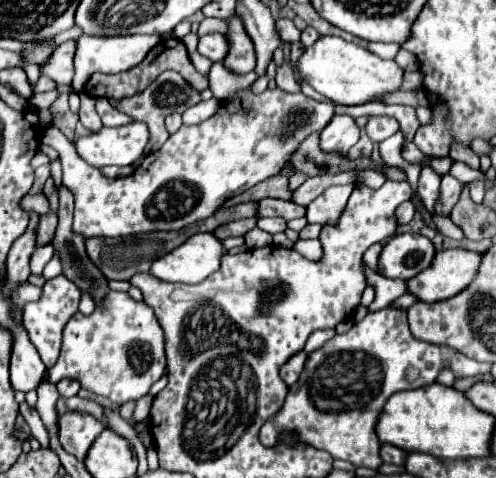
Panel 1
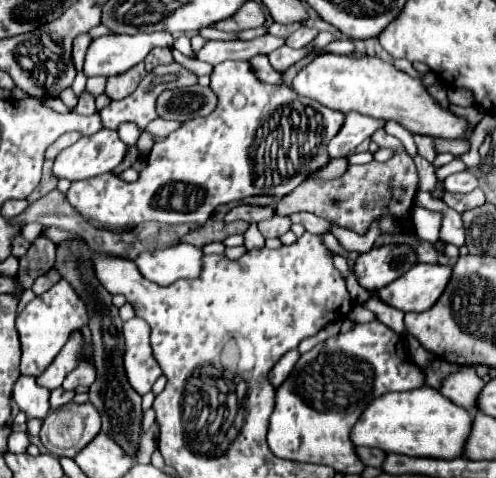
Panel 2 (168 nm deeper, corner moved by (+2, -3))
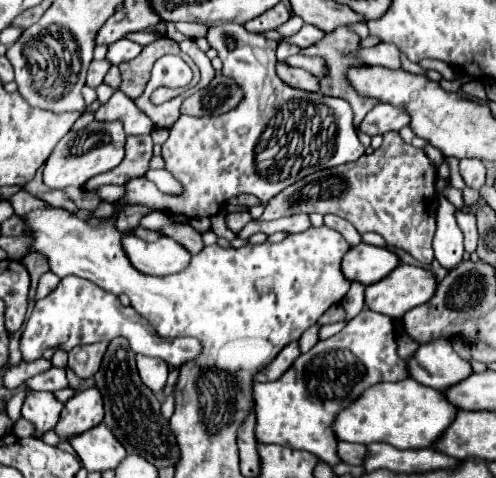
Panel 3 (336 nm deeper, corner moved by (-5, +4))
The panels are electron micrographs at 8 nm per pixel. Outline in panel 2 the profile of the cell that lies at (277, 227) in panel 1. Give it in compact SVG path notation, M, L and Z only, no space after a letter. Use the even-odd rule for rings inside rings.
M271 217L267 221L261 221L259 231L263 237L281 237L291 229L291 219L289 217Z

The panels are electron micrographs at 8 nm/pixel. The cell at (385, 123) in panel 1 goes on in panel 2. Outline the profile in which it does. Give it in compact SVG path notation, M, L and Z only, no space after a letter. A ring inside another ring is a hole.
M383 129L377 131L377 135L371 137L379 147L387 147L395 151L395 157L391 157L385 163L367 163L363 165L350 165L343 175L335 179L319 179L311 177L305 179L299 187L293 189L293 193L281 197L275 205L275 215L293 215L299 211L309 211L315 215L329 219L333 225L351 229L359 235L365 235L369 227L379 221L381 217L391 217L393 221L399 221L401 231L393 235L409 235L413 231L411 223L411 209L415 205L417 195L417 169L413 163L413 157L405 151L403 143L391 135L387 135Z

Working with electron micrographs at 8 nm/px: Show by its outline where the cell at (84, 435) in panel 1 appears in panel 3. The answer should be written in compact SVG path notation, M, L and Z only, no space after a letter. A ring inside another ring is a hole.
M90 388L86 392L90 392L86 396L86 402L82 402L84 396L78 396L78 400L72 398L64 404L60 420L54 428L60 438L72 438L72 436L82 434L102 422L104 406L102 406L100 392L96 388Z

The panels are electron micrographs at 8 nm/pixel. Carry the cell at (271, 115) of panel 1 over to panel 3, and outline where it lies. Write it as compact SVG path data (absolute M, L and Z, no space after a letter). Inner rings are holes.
M240 24L212 26L212 28L208 28L206 38L208 38L210 46L218 50L218 58L224 64L222 74L232 76L236 80L236 84L242 88L240 106L236 106L232 112L226 112L224 116L202 116L202 118L180 116L176 120L176 124L170 128L168 140L162 144L162 158L166 162L166 170L182 184L182 194L180 196L166 195L160 192L150 180L132 178L132 180L128 180L128 184L124 184L126 192L118 202L114 202L114 214L108 216L106 220L116 220L120 210L130 204L140 204L150 210L166 211L172 215L179 214L187 218L204 218L204 216L210 218L210 216L218 214L220 206L224 206L232 196L238 196L238 194L254 194L266 204L272 196L276 196L278 192L282 192L286 186L292 184L292 180L288 180L288 176L292 176L290 172L294 172L292 168L296 164L300 168L300 176L308 176L310 172L316 172L316 170L334 168L344 162L354 162L366 152L366 148L358 140L358 134L354 128L354 114L352 114L352 108L348 102L344 102L342 98L334 98L334 96L322 96L320 92L300 92L298 88L292 88L278 78L278 74L274 70L274 56L276 56L278 44L274 40L266 40L260 34L252 34ZM278 112L282 114L282 120L288 120L288 128L278 126L278 124L282 124L280 116L276 116ZM266 126L272 126L268 130L268 160L258 160L256 146L258 146L260 136ZM288 130L298 130L298 136L302 136L302 142L296 140L296 136L292 136L292 132L288 132ZM300 144L312 144L312 162L310 164L300 164ZM260 170L270 170L270 176L274 180L264 180L264 176L260 176Z

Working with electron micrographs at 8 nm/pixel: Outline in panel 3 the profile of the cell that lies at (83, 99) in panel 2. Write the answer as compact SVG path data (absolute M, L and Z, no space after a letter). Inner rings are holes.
M92 60L90 68L88 68L86 84L88 84L90 88L94 88L94 90L96 90L96 88L102 84L104 74L108 72L108 68L110 68L110 62L108 62L108 60Z

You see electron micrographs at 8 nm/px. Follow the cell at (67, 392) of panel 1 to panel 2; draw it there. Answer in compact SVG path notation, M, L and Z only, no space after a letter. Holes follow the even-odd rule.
M81 359L81 361L77 363L77 367L65 377L63 387L65 387L67 391L69 391L69 389L75 389L75 387L79 387L79 385L89 387L89 385L93 383L93 379L95 379L95 367L93 367L93 363L87 361L87 359Z

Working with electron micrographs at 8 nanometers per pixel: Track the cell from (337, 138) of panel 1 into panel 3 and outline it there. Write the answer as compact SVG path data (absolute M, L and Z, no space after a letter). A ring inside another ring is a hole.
M376 104L360 122L358 130L368 134L368 136L376 136L376 134L384 134L388 130L400 130L404 126L408 126L410 118L402 108L392 108L390 104Z

